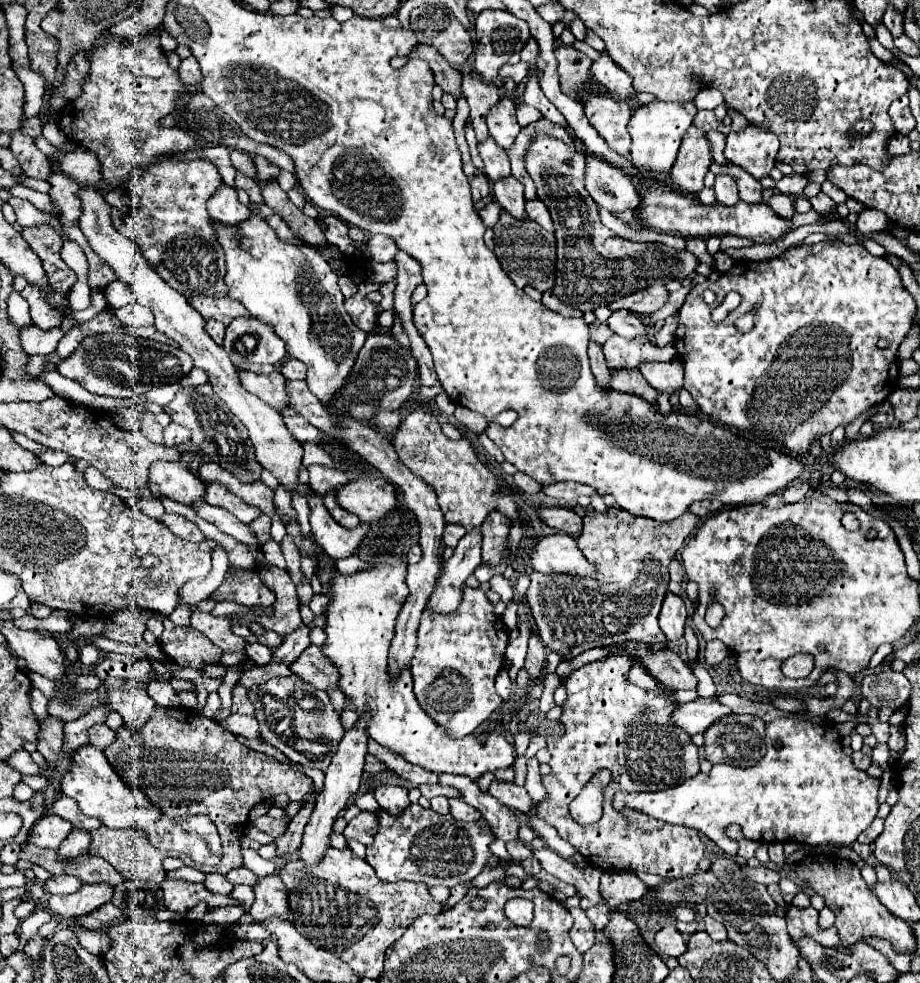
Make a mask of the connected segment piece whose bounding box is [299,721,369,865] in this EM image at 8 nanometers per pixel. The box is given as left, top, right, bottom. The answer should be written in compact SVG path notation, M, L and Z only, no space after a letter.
M359 721L353 731L345 733L343 741L339 743L339 751L333 755L333 761L331 761L329 769L325 771L325 789L317 795L315 809L311 813L309 823L305 825L303 845L299 849L299 859L305 861L307 865L317 865L321 861L321 857L325 857L325 851L331 845L329 833L331 833L333 821L337 819L337 815L345 809L349 799L359 789L359 781L361 781L361 775L363 775L363 761L365 761L365 755L367 755L367 737L369 735L367 735L367 729L365 729L365 721Z

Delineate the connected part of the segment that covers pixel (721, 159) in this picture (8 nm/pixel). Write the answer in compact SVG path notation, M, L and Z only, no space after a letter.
M709 131L707 135L709 135L711 151L713 151L713 161L717 161L717 163L725 165L725 163L727 163L725 155L723 155L723 149L725 149L725 139L717 139L717 137L725 137L725 135L721 135L721 133L715 133L715 131Z

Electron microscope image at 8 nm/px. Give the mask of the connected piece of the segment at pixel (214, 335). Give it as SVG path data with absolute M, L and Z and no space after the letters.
M207 321L207 323L205 323L205 331L209 333L209 337L211 337L217 345L223 345L225 325L221 325L221 323L217 323L217 321Z

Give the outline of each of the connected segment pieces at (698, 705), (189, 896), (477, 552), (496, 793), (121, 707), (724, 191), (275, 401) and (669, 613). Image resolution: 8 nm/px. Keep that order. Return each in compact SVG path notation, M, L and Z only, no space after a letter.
M697 699L693 703L679 705L679 709L673 713L671 719L687 733L697 735L697 733L705 733L709 725L713 725L717 719L725 715L731 715L731 709L721 705L717 699Z
M165 879L161 883L165 907L171 911L185 913L193 909L199 901L207 901L209 907L225 907L225 905L237 905L235 899L229 895L215 895L203 887L203 883L187 883L179 879Z
M481 529L467 531L455 547L451 559L443 563L435 591L429 597L429 607L439 613L451 613L461 603L461 587L465 579L481 565Z
M493 781L491 787L489 787L489 793L493 797L497 797L503 805L507 805L511 809L517 809L517 811L521 811L525 815L529 815L531 807L533 807L533 801L531 801L527 789L517 787L513 783L497 783L497 781Z
M125 681L121 689L109 689L109 705L123 717L123 723L133 729L143 727L155 711L155 701L131 681Z
M717 175L715 193L717 193L717 203L721 205L735 205L739 201L737 183L733 181L731 175Z
M239 371L239 381L249 393L257 395L269 407L273 407L277 411L289 407L289 397L287 397L287 391L285 391L287 381L279 371L273 371L269 375Z
M669 591L663 599L663 607L659 613L659 627L663 629L669 641L677 641L683 637L685 619L687 619L687 609L683 599Z

